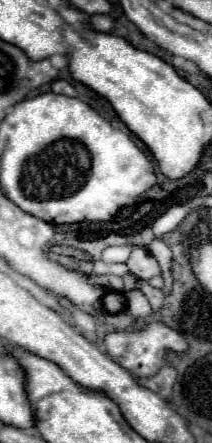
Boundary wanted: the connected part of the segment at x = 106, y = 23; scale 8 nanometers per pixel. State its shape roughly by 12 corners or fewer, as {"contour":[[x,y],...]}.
{"contour":[[91,16],[89,24],[95,30],[111,32],[111,16]]}

